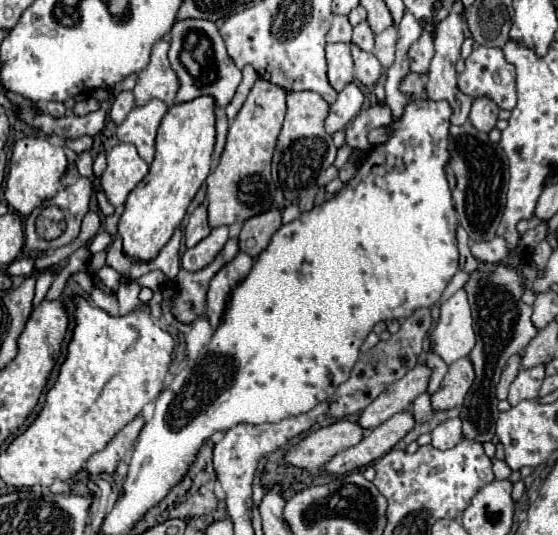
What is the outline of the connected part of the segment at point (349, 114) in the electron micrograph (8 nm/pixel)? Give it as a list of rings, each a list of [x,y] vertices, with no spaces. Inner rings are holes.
[[[348,84],[340,94],[338,100],[330,106],[330,114],[326,118],[326,132],[334,134],[344,130],[360,112],[364,104],[364,96],[356,84]]]

